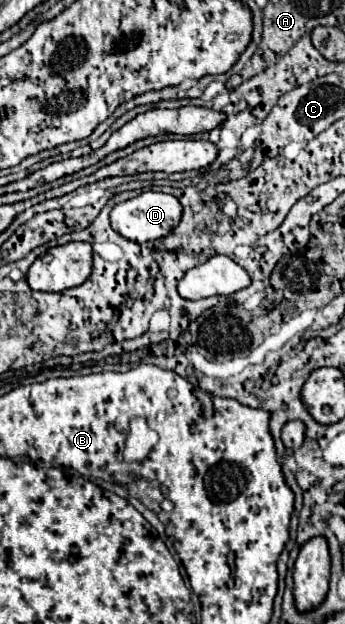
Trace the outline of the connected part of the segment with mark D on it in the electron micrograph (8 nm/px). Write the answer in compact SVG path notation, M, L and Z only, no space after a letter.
M144 191L134 199L128 199L124 203L118 203L110 213L110 223L116 233L122 237L134 241L134 243L146 243L160 237L166 237L178 223L182 215L182 205L174 195L158 193L158 191Z

